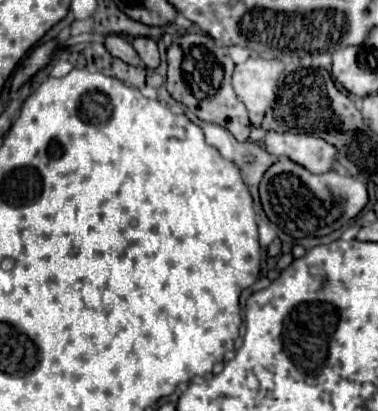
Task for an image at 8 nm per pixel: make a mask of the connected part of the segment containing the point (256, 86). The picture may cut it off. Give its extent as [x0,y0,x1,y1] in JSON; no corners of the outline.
[232,59,282,127]

